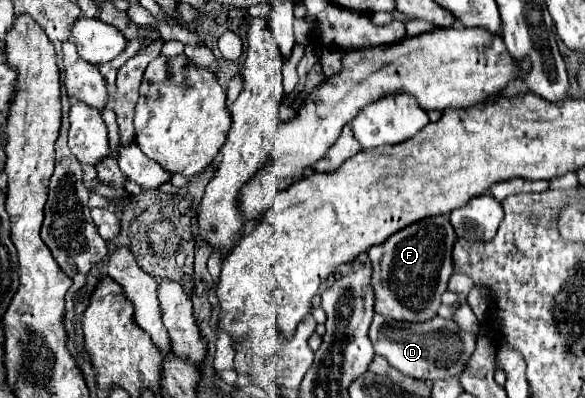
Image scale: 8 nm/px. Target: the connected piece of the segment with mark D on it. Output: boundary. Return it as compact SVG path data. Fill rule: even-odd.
M373 315L369 339L373 343L375 353L385 357L391 367L421 381L457 377L475 349L473 333L465 333L455 321L447 321L441 317L435 317L425 323L401 323L381 315Z

